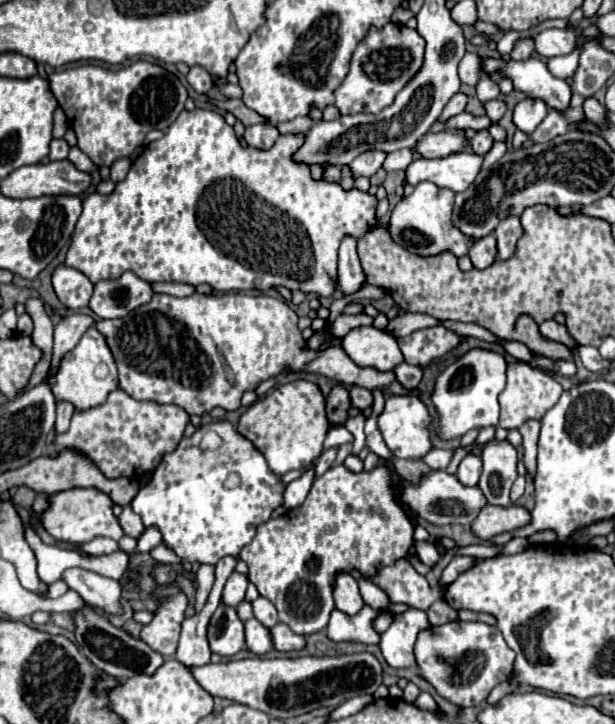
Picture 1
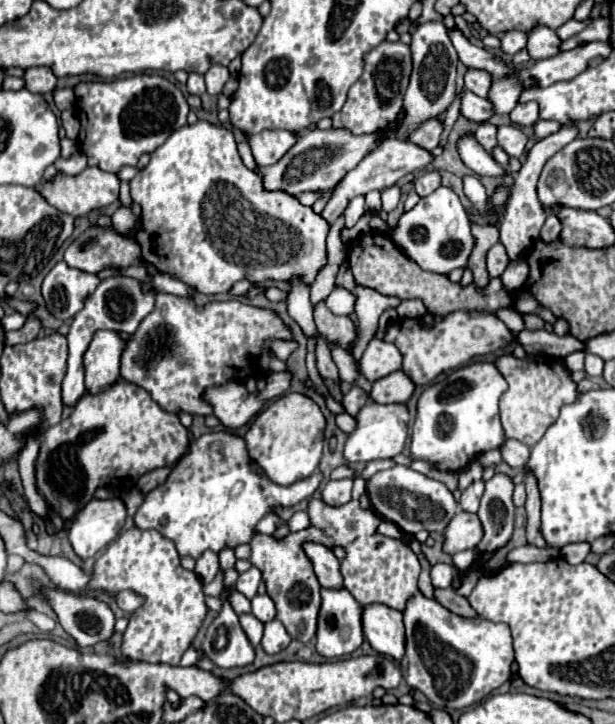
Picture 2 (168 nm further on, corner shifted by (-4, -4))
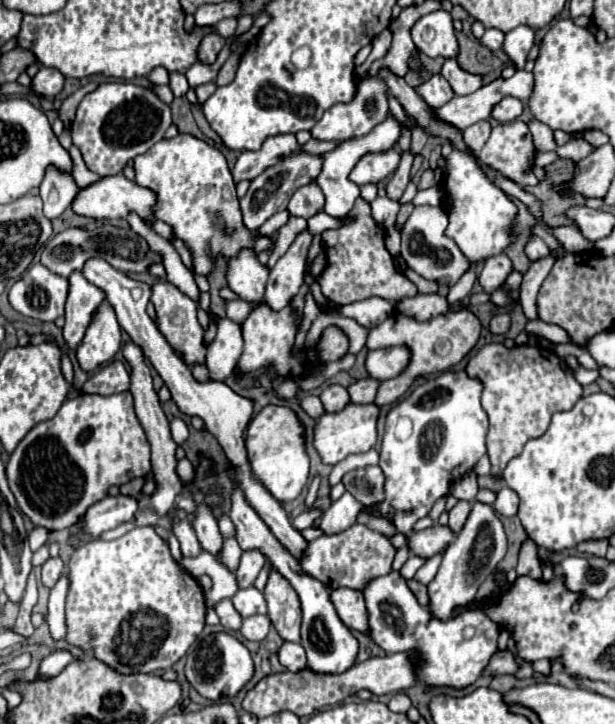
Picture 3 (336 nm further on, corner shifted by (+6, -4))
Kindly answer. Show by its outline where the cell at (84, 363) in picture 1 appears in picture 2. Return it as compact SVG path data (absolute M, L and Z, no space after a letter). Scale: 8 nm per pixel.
M99 330L87 354L83 356L85 364L85 386L91 394L105 390L119 376L119 362L125 350L125 340L113 330Z

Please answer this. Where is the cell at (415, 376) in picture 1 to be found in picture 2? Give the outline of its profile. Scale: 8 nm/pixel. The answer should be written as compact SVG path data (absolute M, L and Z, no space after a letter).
M399 370L385 378L379 378L371 386L371 400L379 404L391 404L391 402L407 402L415 390L415 384Z

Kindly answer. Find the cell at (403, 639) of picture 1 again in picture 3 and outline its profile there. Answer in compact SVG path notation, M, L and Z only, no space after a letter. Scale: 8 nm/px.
M337 588L331 592L331 600L343 624L371 638L369 634L369 612L365 610L365 598L359 590Z

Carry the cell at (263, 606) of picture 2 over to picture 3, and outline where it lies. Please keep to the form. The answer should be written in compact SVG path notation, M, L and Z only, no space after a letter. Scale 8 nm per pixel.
M249 586L245 590L237 590L237 594L233 596L233 606L243 618L249 618L253 614L267 614L265 598L255 586Z

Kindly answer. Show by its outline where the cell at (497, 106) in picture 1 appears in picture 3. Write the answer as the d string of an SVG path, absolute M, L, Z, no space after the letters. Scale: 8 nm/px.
M431 74L427 80L421 82L417 92L431 108L445 106L445 102L449 102L449 98L455 96L449 82L445 82L445 78L441 78L441 74Z

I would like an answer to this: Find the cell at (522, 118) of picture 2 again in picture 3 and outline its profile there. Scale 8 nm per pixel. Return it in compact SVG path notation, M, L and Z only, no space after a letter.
M507 96L493 108L491 116L497 122L513 122L513 120L517 120L521 116L521 112L523 112L523 102L519 98Z

